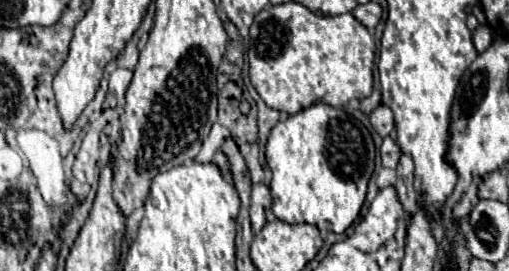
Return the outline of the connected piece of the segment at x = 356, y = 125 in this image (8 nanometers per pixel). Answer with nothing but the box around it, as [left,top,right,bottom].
[267,103,375,233]

